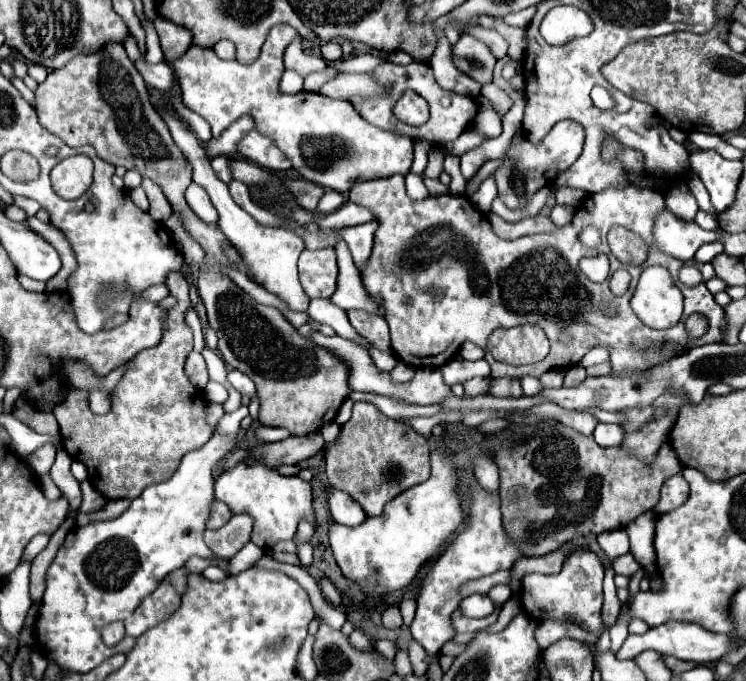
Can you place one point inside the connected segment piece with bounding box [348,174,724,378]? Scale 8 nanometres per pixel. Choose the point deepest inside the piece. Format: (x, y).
(442, 277)

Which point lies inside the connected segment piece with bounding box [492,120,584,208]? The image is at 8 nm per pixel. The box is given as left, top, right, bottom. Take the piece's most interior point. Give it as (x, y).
(525, 166)

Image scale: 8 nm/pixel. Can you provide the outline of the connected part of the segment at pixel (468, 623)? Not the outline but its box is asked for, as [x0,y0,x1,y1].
[452,606,500,634]

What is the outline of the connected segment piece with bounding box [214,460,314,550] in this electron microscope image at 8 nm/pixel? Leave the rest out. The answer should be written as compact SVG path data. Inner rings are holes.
M244 460L224 470L216 478L216 498L226 502L232 514L248 514L254 520L252 542L260 548L272 548L280 540L292 540L296 526L302 518L314 522L312 512L312 490L310 484L298 476L282 476L274 468L264 464L246 464Z

